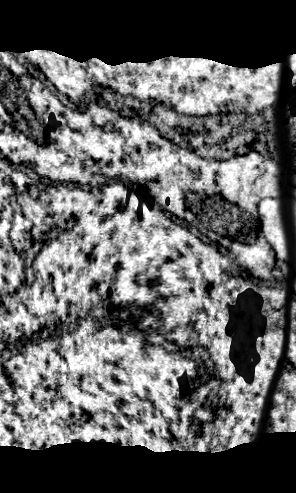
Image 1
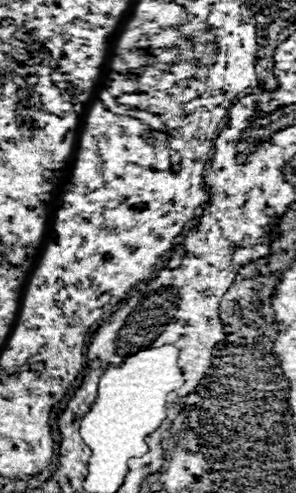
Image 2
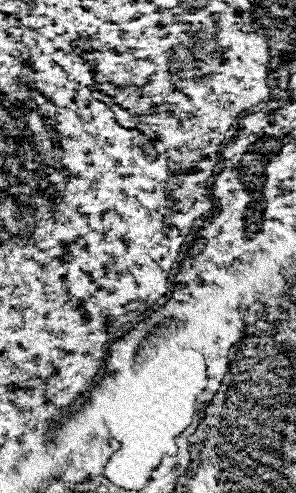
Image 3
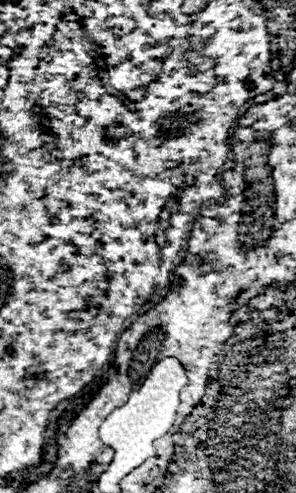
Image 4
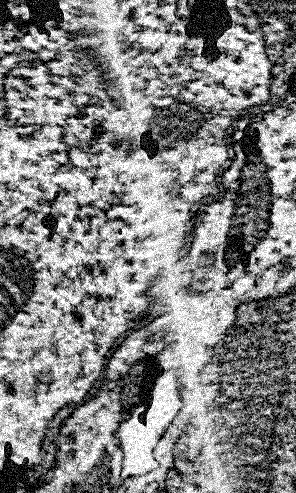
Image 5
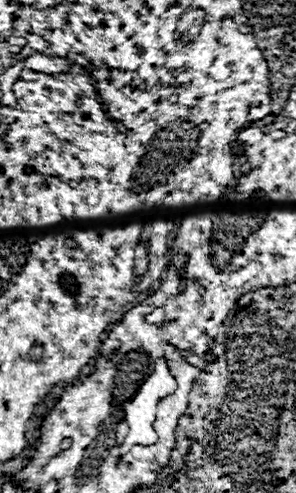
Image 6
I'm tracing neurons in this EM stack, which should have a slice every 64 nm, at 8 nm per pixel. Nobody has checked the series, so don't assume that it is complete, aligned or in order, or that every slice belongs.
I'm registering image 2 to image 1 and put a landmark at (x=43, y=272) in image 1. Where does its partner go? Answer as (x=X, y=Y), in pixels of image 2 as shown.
(x=124, y=123)

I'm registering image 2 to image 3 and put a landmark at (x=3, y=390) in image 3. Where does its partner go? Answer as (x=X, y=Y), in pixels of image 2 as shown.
(x=2, y=372)

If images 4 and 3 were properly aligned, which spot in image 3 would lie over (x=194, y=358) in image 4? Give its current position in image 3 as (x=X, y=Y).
(x=211, y=352)

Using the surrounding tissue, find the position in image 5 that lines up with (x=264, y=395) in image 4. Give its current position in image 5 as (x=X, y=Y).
(x=260, y=391)

